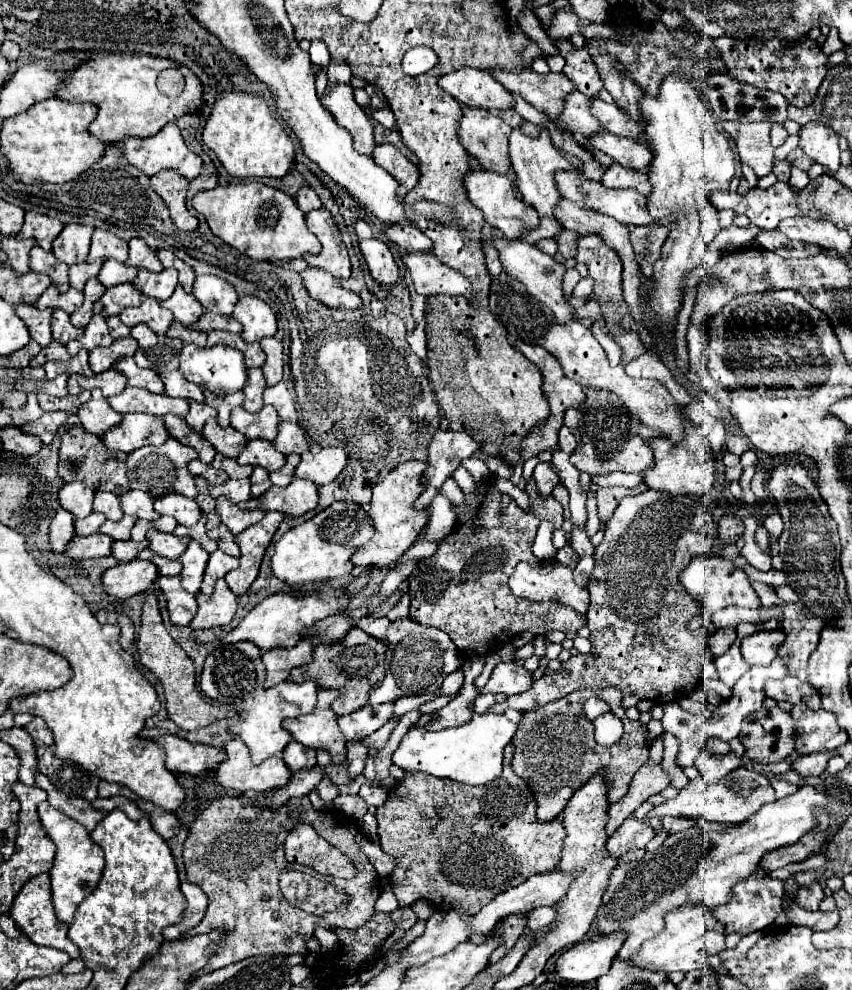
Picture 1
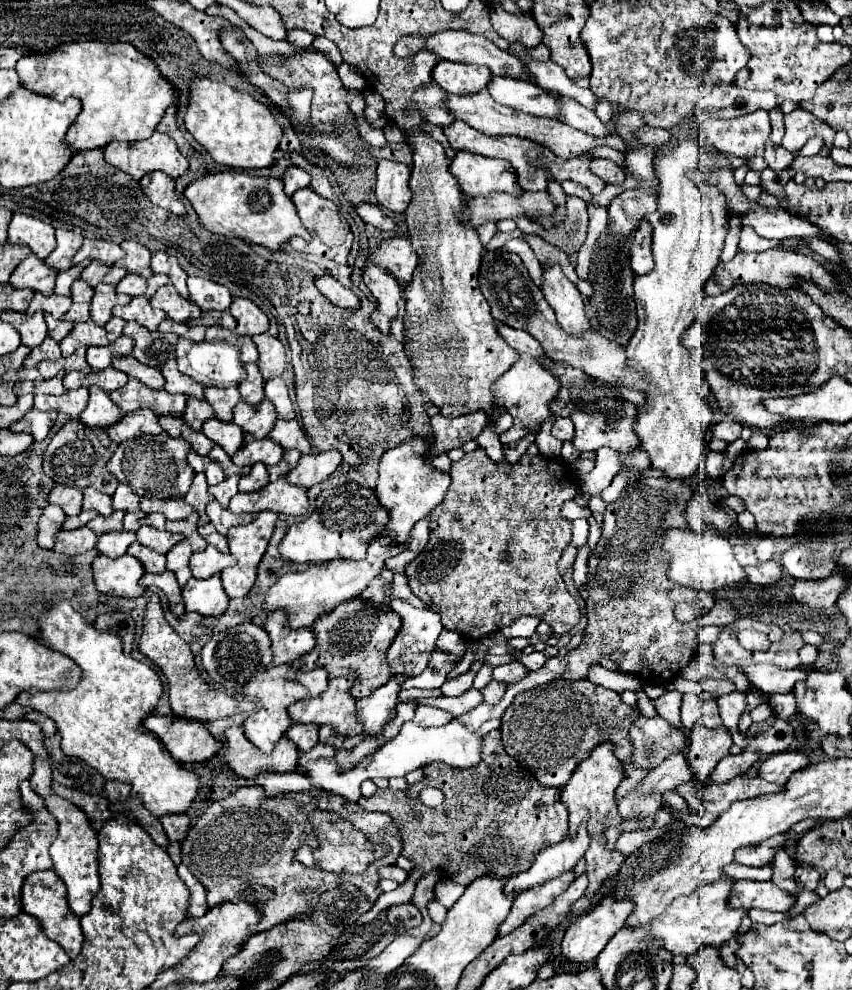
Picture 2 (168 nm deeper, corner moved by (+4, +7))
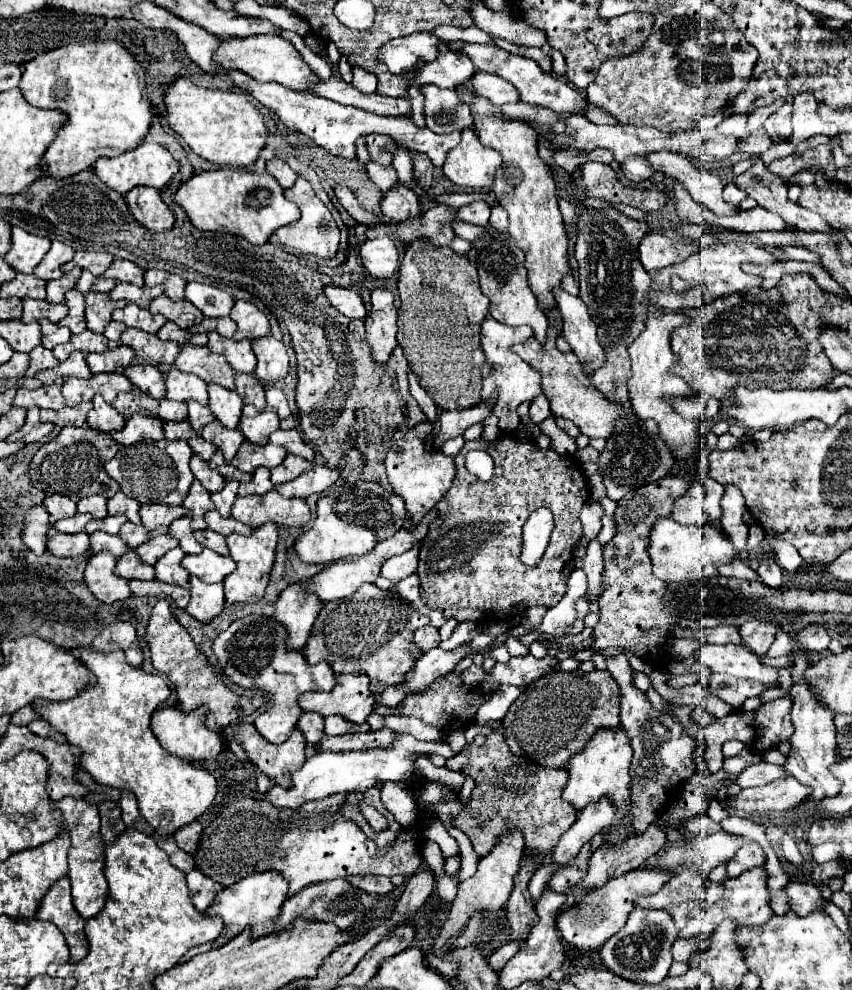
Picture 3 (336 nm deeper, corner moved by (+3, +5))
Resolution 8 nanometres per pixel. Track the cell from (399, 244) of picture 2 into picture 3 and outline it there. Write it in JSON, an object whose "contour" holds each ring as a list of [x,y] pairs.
{"contour":[[[378,236],[378,238],[366,240],[364,246],[360,248],[360,258],[370,276],[390,280],[394,278],[400,266],[398,242],[390,236]]]}

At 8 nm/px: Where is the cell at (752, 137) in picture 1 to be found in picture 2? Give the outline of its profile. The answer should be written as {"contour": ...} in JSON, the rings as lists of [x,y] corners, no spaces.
{"contour":[[[757,110],[731,120],[707,120],[701,124],[707,142],[731,156],[763,156],[763,146],[771,134],[769,112]]]}

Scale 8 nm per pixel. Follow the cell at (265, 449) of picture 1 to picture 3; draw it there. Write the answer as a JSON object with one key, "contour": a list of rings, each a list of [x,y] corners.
{"contour":[[[244,442],[238,450],[238,454],[232,460],[232,466],[236,466],[242,472],[254,472],[260,466],[266,468],[274,468],[280,466],[282,460],[286,458],[286,448],[284,446],[274,446],[274,444],[264,444],[264,446],[256,446],[250,442]]]}

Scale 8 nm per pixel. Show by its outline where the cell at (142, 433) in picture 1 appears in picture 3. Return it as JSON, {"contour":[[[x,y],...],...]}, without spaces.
{"contour":[[[134,414],[132,418],[126,420],[126,426],[122,430],[110,432],[110,436],[118,442],[118,444],[134,444],[142,438],[152,438],[152,440],[160,440],[164,438],[162,432],[162,420],[154,418],[150,414]]]}

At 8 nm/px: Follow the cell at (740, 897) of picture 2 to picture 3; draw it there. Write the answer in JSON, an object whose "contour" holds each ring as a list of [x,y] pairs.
{"contour":[[[788,882],[786,896],[790,910],[794,910],[798,916],[820,910],[824,904],[824,900],[820,898],[820,888],[810,882]]]}

